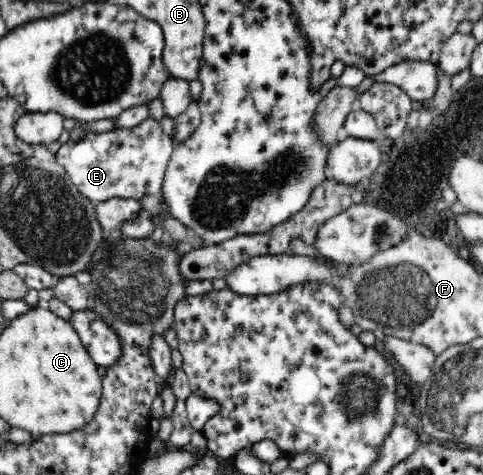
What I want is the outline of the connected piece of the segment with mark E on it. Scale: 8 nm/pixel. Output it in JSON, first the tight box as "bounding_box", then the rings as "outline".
{"bounding_box":[55,118,173,204],"outline":[[[147,118],[133,128],[103,133],[86,131],[80,141],[61,145],[55,159],[89,201],[95,204],[109,198],[133,198],[137,201],[145,194],[157,197],[161,194],[173,150],[172,138],[163,133],[157,121]]]}

